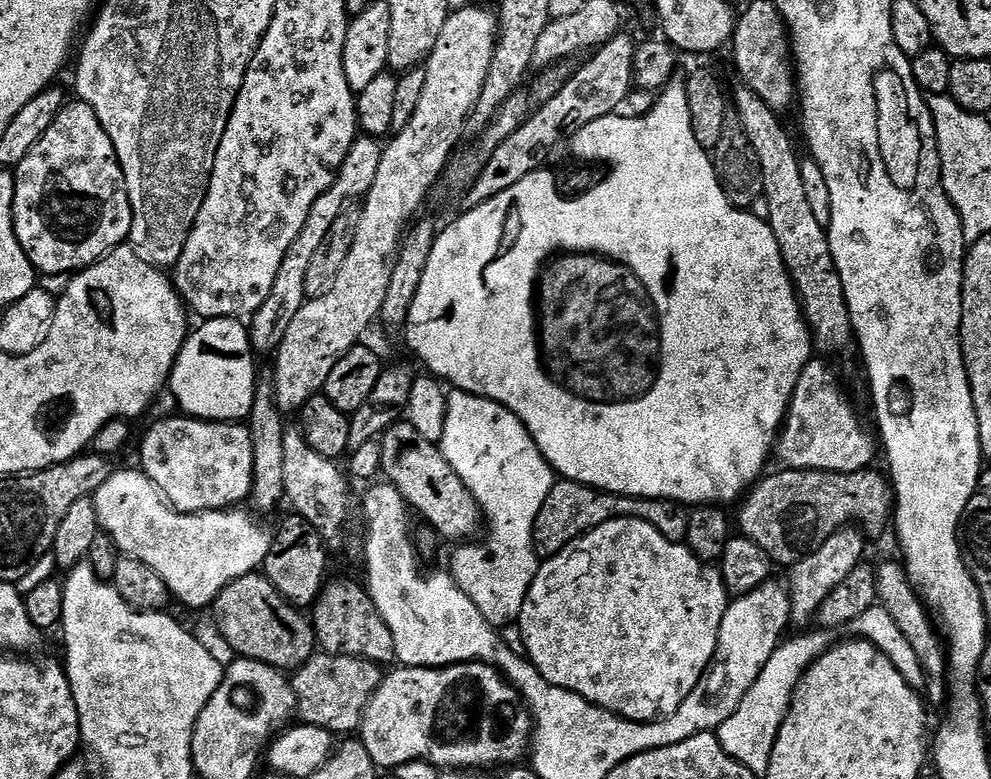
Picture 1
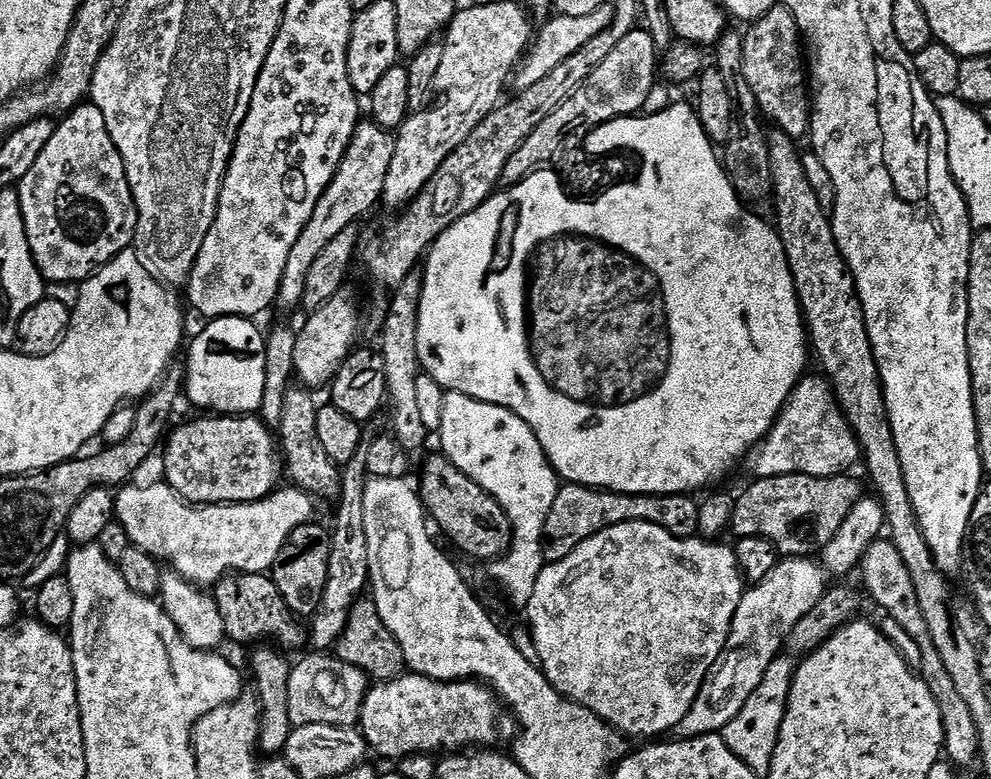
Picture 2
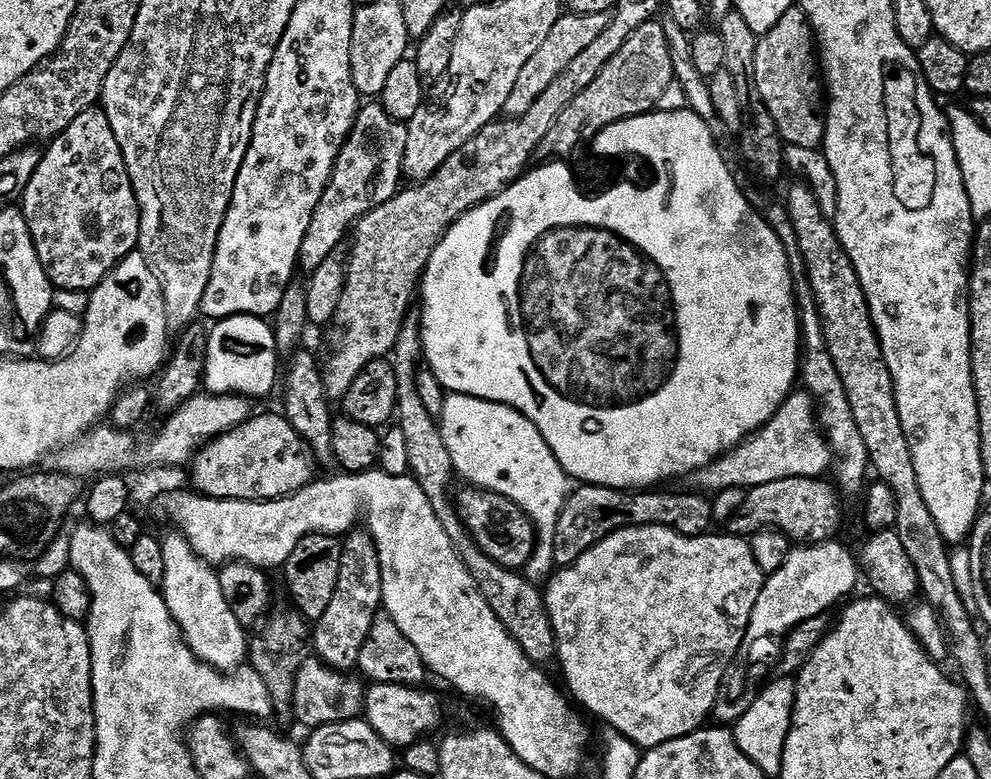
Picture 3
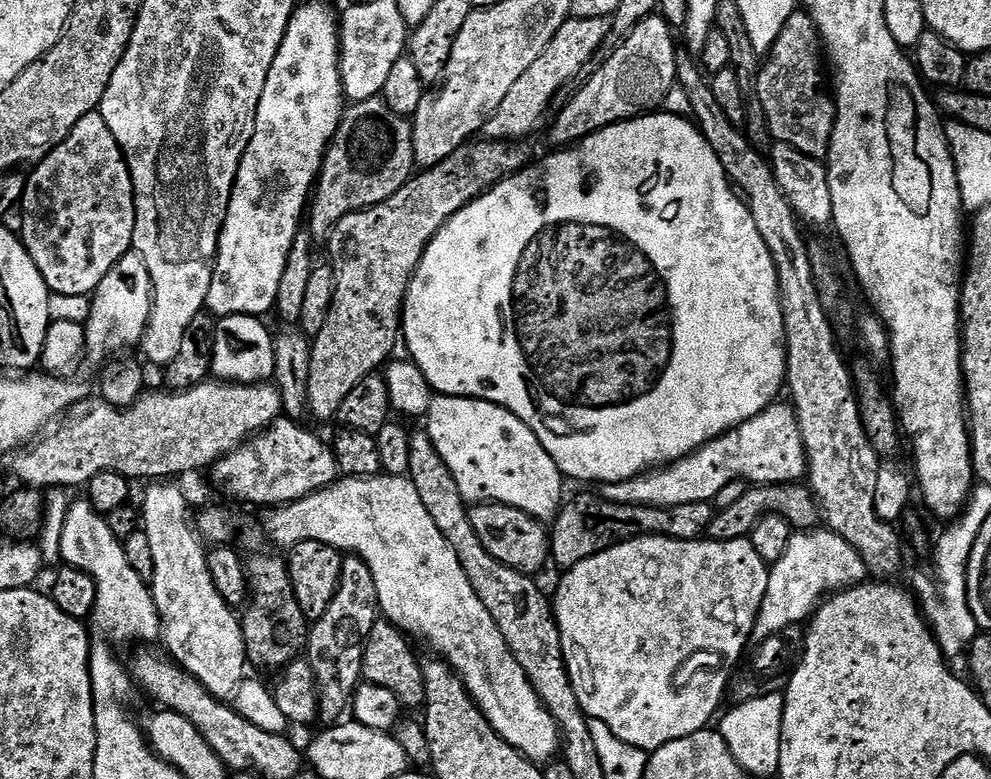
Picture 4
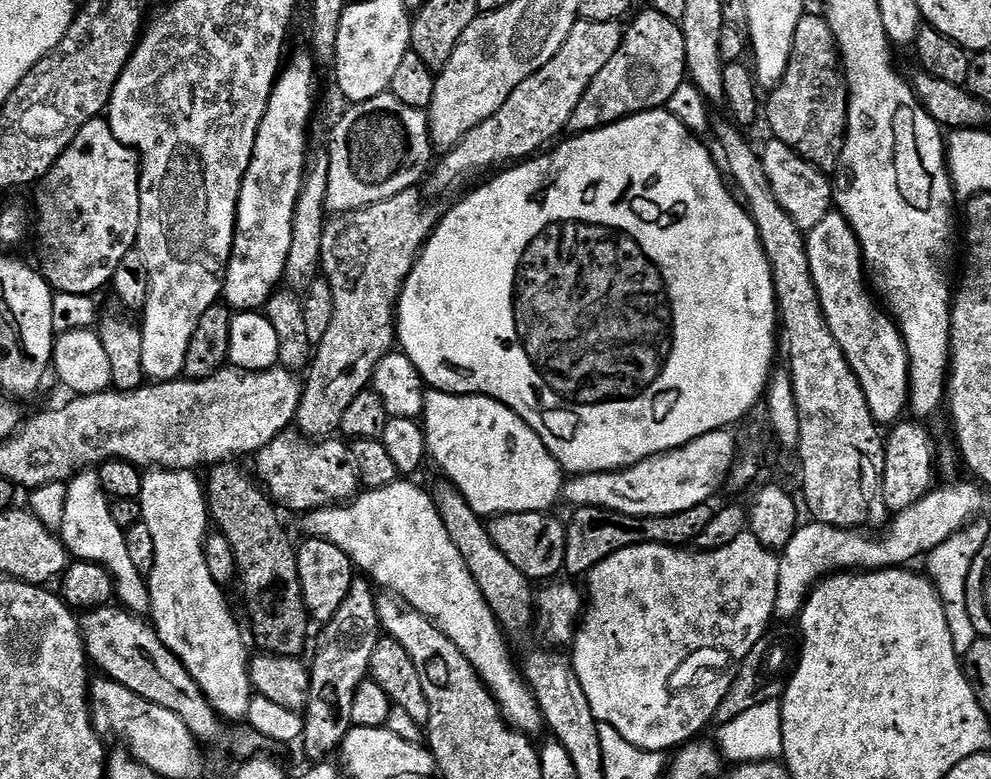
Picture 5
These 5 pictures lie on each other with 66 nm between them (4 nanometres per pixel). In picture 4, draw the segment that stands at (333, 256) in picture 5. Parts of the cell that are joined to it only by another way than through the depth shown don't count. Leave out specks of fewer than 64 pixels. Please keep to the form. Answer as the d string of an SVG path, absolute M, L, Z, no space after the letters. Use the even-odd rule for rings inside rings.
M487 138L463 144L441 164L413 175L386 202L346 214L332 227L326 243L332 259L334 302L326 326L311 341L308 382L311 419L335 421L346 394L362 378L388 364L396 340L398 344L402 336L404 299L428 244L450 217L529 163L524 146L520 142Z

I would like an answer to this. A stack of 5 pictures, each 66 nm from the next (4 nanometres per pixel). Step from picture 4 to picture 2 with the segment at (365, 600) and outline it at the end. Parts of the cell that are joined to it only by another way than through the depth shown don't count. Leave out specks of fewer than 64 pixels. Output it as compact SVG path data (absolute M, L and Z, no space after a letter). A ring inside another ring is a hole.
M370 422L363 427L362 442L358 444L357 453L354 457L350 458L350 462L343 465L341 469L340 487L338 489L338 497L340 502L338 504L338 512L336 514L336 522L332 525L332 546L330 554L329 569L327 571L327 584L326 590L323 592L323 602L321 609L316 613L311 621L312 624L312 645L317 651L329 651L335 643L343 637L344 631L348 626L348 619L351 616L353 605L356 603L357 598L362 594L363 589L367 589L371 579L371 560L369 558L369 542L366 538L365 528L365 486L369 479L368 464L370 447L377 437L381 435L381 428L379 429L377 423Z

